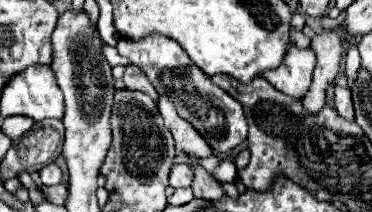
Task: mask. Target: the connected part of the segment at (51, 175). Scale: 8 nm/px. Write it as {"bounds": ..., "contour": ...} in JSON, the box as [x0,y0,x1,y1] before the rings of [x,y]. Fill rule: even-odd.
{"bounds":[40,162,62,186],"contour":[[[50,162],[48,166],[44,166],[44,168],[40,170],[40,180],[42,180],[42,184],[46,186],[60,184],[60,180],[62,180],[62,170],[58,168],[56,162]]]}

